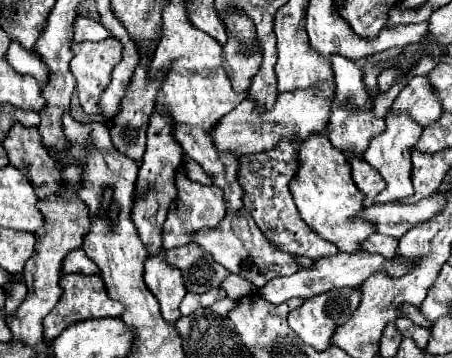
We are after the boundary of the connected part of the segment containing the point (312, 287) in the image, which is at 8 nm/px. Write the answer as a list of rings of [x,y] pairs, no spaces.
[[[337,252],[333,256],[325,256],[313,262],[311,268],[301,268],[297,274],[293,276],[285,276],[285,278],[275,278],[269,280],[261,290],[261,298],[271,302],[271,304],[283,304],[289,298],[311,298],[315,294],[327,292],[331,288],[341,288],[341,286],[361,286],[363,280],[367,280],[367,276],[371,276],[373,272],[387,272],[389,276],[403,276],[403,272],[407,272],[411,266],[407,262],[401,262],[399,258],[383,258],[379,254],[369,254],[369,252],[357,252],[357,254],[345,254],[345,252]]]

